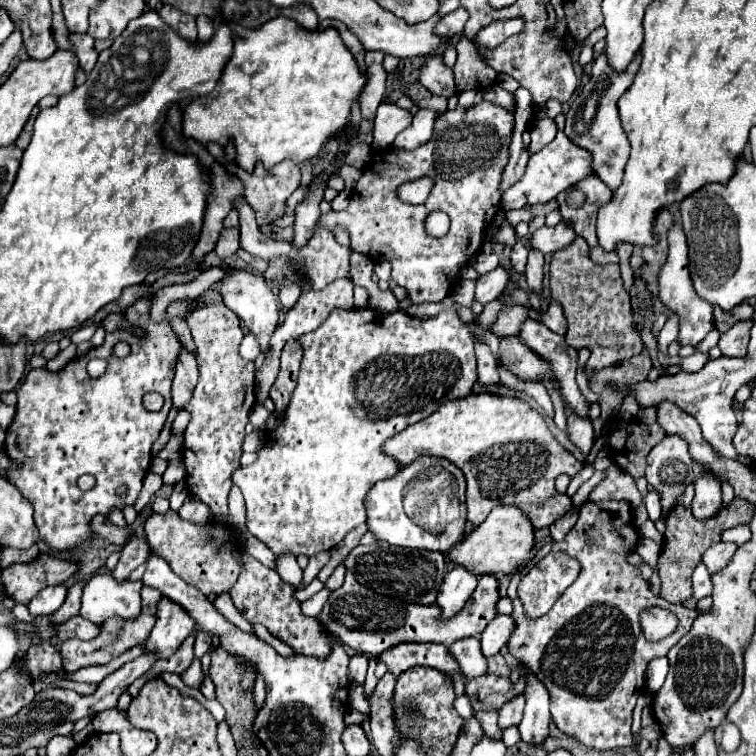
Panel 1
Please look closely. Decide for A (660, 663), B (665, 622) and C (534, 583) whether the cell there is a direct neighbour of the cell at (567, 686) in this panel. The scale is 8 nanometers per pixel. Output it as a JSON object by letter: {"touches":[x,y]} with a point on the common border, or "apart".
{"A":{"touches":[646,669]},"B":{"touches":[663,636]},"C":{"touches":[561,594]}}

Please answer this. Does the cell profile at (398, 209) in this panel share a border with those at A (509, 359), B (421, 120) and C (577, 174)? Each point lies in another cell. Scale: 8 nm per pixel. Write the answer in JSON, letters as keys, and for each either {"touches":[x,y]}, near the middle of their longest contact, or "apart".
{"A":"apart","B":{"touches":[423,142]},"C":{"touches":[500,199]}}

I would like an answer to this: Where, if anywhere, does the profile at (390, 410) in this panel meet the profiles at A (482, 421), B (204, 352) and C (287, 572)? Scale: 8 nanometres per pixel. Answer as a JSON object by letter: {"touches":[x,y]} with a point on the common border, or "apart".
{"A":{"touches":[413,424]},"B":{"touches":[231,476]},"C":{"touches":[286,553]}}

